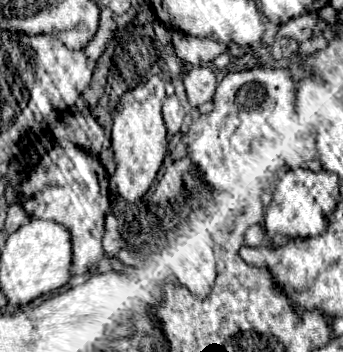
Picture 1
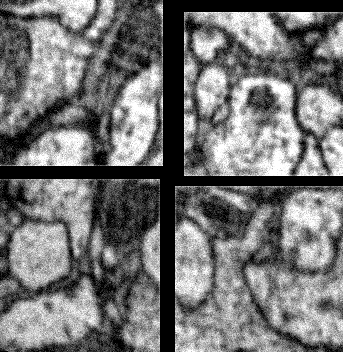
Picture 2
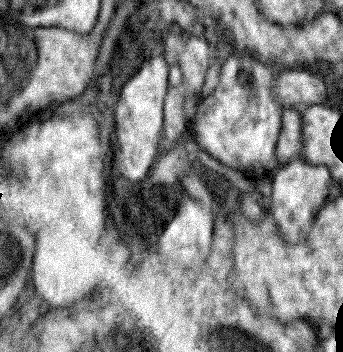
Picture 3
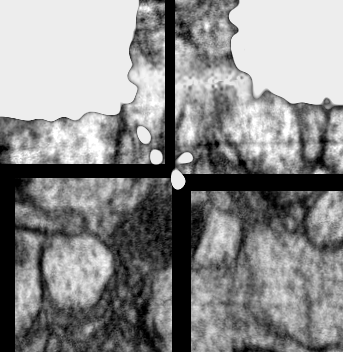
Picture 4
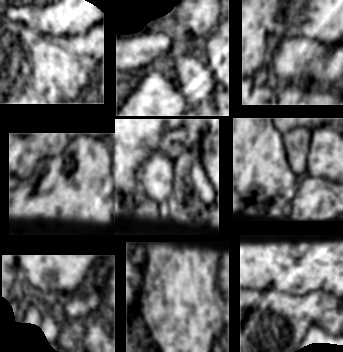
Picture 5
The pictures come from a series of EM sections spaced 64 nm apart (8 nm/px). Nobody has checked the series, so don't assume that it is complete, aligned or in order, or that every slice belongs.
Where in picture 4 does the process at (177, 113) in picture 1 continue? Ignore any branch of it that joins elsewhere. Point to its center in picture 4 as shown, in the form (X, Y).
(190, 131)

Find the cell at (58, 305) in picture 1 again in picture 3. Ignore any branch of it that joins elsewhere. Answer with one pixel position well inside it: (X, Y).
(63, 338)

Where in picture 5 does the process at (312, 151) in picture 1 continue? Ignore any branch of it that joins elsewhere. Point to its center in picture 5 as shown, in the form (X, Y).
(297, 143)

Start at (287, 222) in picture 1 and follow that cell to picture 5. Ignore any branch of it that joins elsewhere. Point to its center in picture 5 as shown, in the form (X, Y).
(320, 196)

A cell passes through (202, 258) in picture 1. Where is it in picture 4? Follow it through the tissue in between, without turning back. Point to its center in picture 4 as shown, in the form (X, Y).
(221, 239)

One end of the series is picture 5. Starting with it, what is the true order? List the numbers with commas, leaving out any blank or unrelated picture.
5, 4, 3, 2, 1

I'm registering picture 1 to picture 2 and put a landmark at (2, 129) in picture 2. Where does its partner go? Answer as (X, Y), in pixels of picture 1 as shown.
(4, 143)

